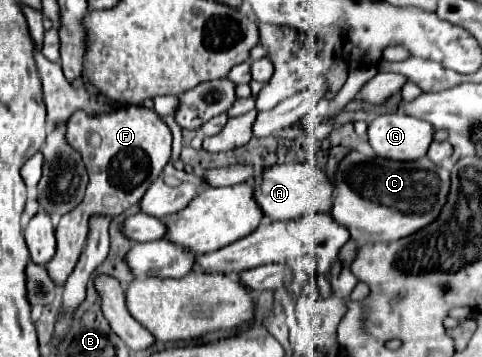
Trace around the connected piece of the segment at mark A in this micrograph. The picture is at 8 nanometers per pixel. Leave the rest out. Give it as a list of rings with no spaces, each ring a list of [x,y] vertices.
[[[283,164],[283,166],[267,166],[255,178],[247,182],[253,188],[253,198],[275,222],[297,220],[307,212],[329,212],[331,198],[333,198],[333,184],[325,176],[323,170],[311,164]]]

